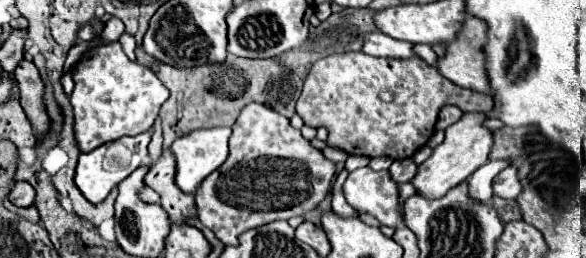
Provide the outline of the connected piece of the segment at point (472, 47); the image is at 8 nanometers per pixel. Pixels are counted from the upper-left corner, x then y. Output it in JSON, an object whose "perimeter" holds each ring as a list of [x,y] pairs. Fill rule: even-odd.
{"perimeter":[[[468,16],[462,28],[462,36],[454,46],[448,46],[448,52],[438,62],[438,72],[450,82],[456,82],[462,88],[478,90],[494,98],[494,88],[488,78],[486,58],[480,52],[482,42],[488,40],[488,24],[482,18]]]}

